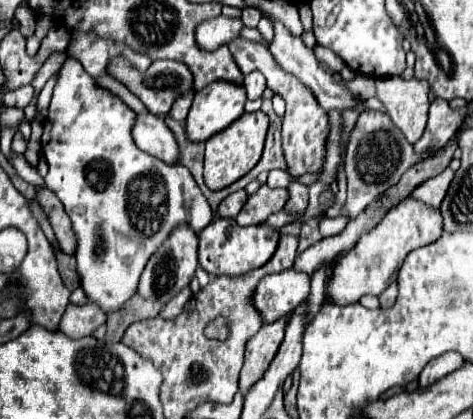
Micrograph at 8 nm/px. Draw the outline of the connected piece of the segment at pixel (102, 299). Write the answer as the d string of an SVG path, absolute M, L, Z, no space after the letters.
M67 58L59 70L49 114L42 121L41 146L49 164L45 184L57 194L71 218L77 236L77 272L81 274L81 286L87 298L105 312L121 308L137 292L137 282L147 260L177 224L187 222L195 232L201 232L213 218L205 196L187 168L153 160L153 156L141 152L133 138L129 138L133 116L135 112L111 92L99 88L77 60Z

